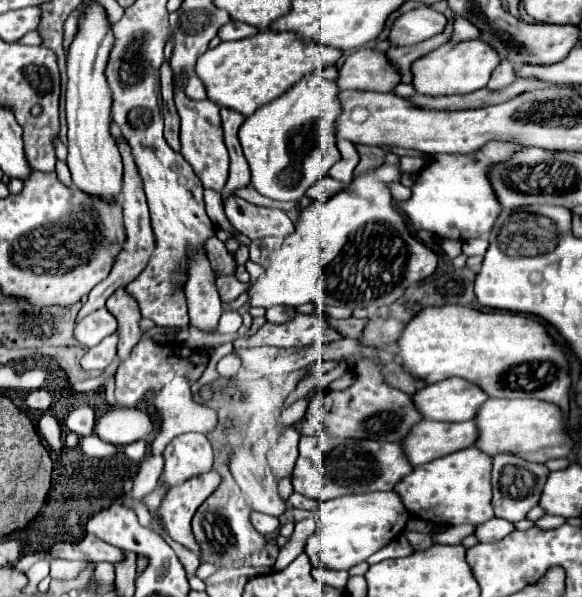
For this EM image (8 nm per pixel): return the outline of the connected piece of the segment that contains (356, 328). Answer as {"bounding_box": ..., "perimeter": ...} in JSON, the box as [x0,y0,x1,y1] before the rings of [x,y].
{"bounding_box":[329,318,367,338],"perimeter":[[[329,318],[329,322],[345,336],[345,338],[359,338],[367,326],[367,318],[347,318],[347,320],[333,320]]]}

